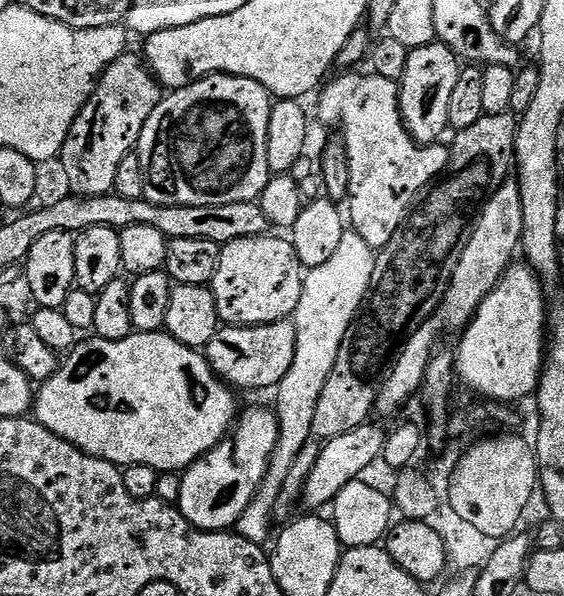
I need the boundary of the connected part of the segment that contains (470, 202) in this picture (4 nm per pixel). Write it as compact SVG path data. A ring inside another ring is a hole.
M512 112L487 113L479 119L479 123L471 123L471 127L460 130L454 136L457 138L449 149L449 165L445 172L424 190L423 196L409 210L409 216L400 231L391 239L391 243L387 243L385 249L377 253L369 293L351 327L347 327L347 335L343 335L335 367L331 367L327 387L323 387L323 395L319 395L319 404L315 406L313 435L307 439L303 451L299 451L295 467L291 467L287 483L283 483L283 491L279 491L279 499L273 512L274 522L288 522L298 512L296 509L297 505L299 509L299 502L305 492L307 475L311 475L315 459L319 459L322 444L339 435L347 435L347 431L355 431L355 427L366 424L372 418L369 416L374 416L377 396L393 369L394 358L401 352L402 345L409 337L415 335L423 322L428 321L441 306L441 296L451 283L451 275L459 263L459 255L463 255L463 247L467 247L467 239L471 239L483 207L514 168L517 122L518 118Z

